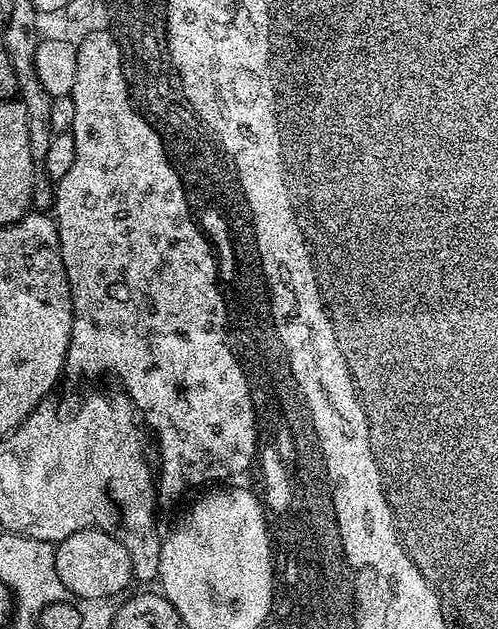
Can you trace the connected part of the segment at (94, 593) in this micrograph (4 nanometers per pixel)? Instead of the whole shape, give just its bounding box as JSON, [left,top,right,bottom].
[54,527,134,601]

